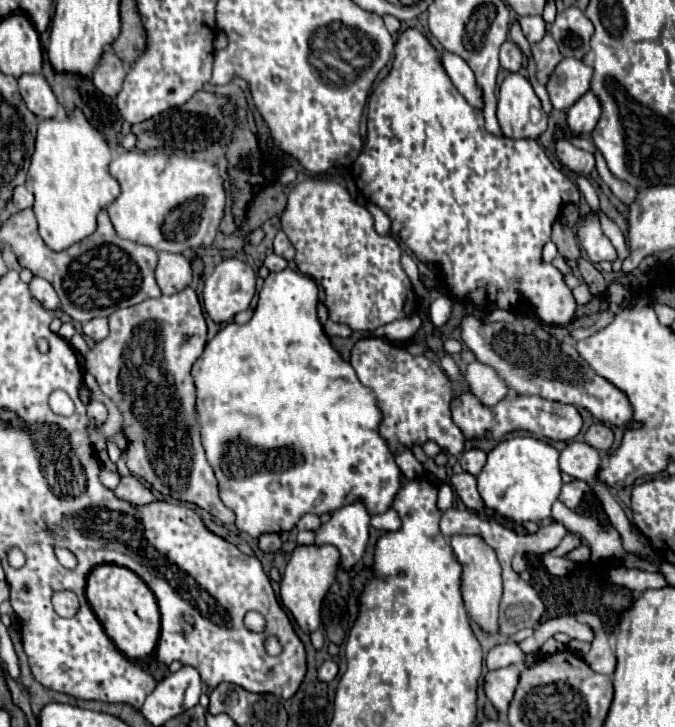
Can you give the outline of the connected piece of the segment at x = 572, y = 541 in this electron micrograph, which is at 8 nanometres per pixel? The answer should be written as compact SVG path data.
M565 536L565 538L561 540L561 544L559 544L557 548L553 548L551 552L547 552L547 554L551 554L551 556L563 556L565 552L573 550L575 546L579 546L579 540L577 540L575 536Z

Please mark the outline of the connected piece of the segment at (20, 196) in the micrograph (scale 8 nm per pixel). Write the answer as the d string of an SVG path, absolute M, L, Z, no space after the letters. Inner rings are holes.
M17 186L13 190L13 198L11 202L15 204L17 210L25 210L25 208L31 208L33 206L33 194L25 188L25 186Z

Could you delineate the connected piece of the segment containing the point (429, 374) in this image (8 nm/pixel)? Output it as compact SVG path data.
M363 338L351 350L351 366L357 378L375 392L377 408L383 414L379 434L387 442L391 454L413 450L427 440L441 446L447 456L457 456L465 448L465 434L457 428L451 416L453 388L447 374L431 358L411 354L405 348L393 346L381 338Z

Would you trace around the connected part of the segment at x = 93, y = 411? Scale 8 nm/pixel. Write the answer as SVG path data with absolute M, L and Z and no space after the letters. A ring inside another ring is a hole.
M91 400L89 406L87 406L87 416L89 416L89 422L91 422L91 424L101 426L101 424L107 420L107 406L105 406L103 402Z

